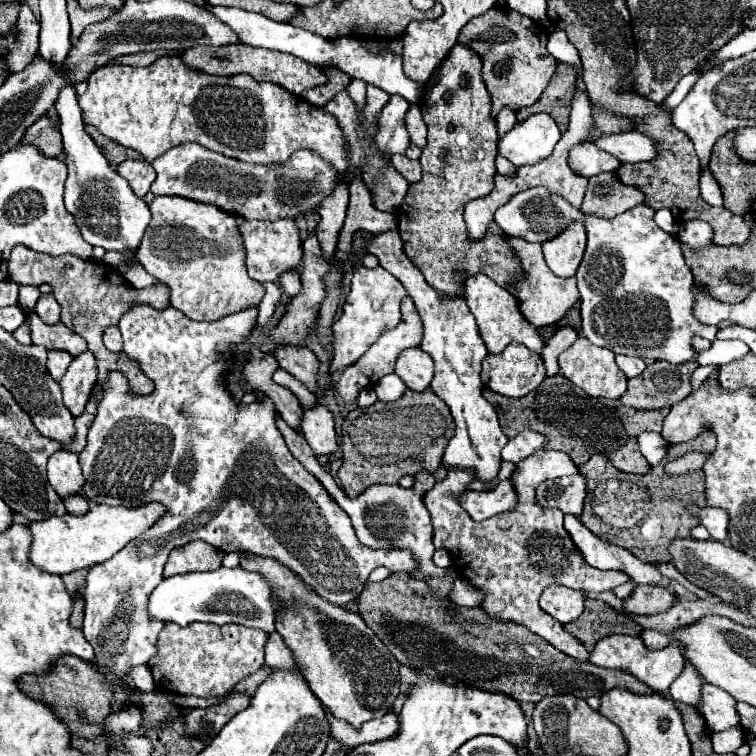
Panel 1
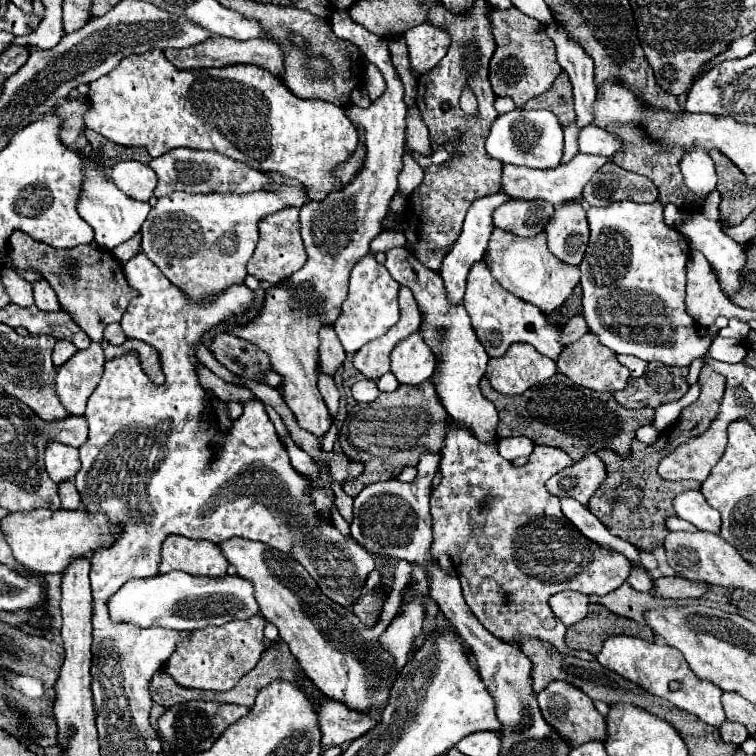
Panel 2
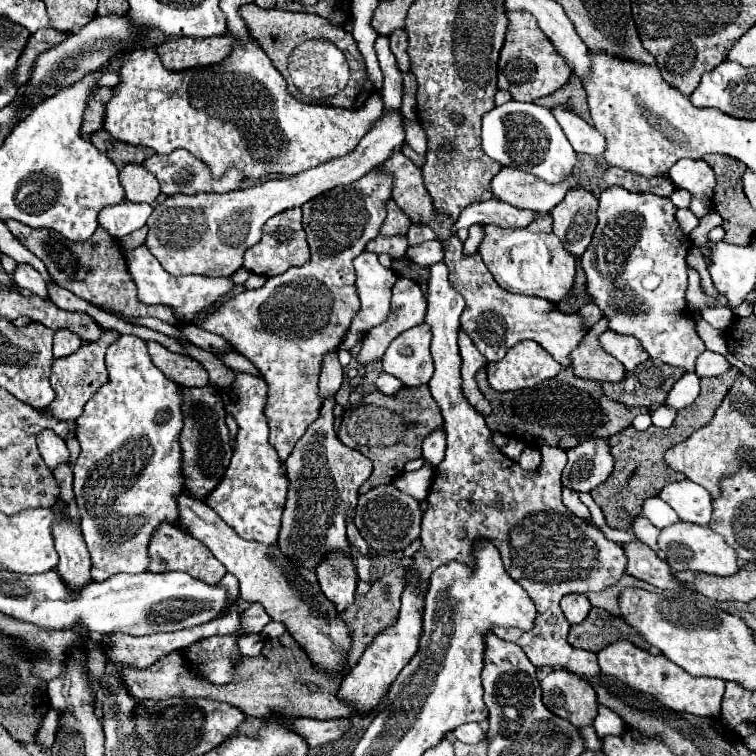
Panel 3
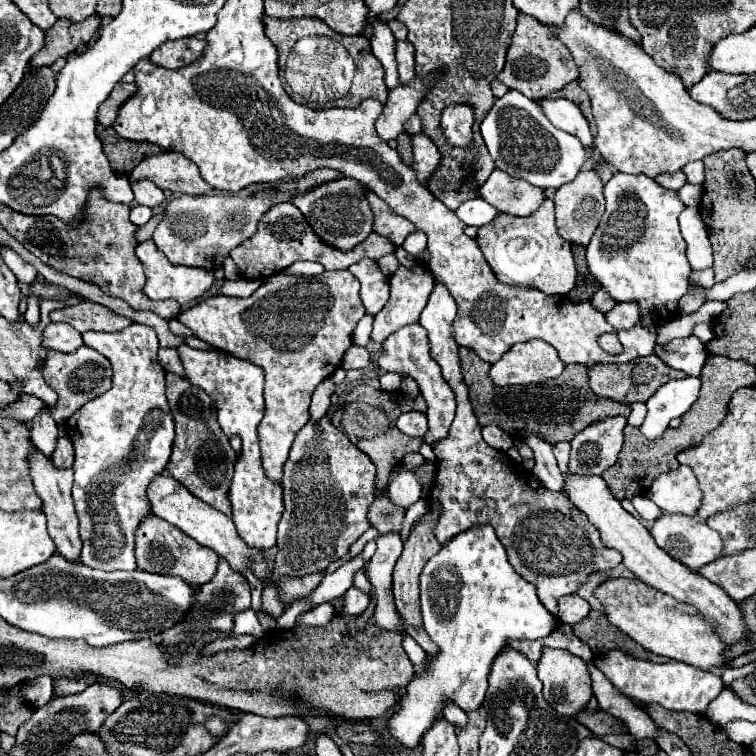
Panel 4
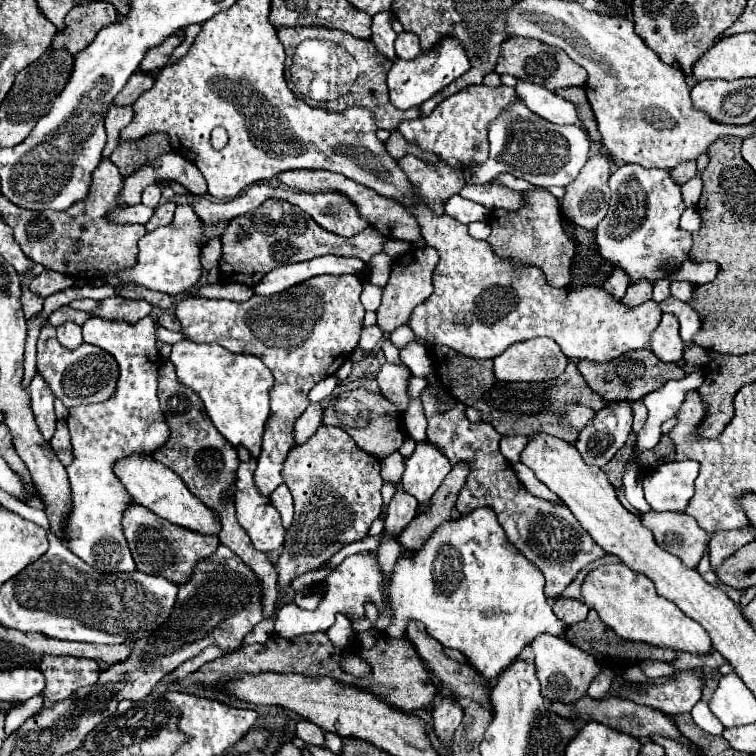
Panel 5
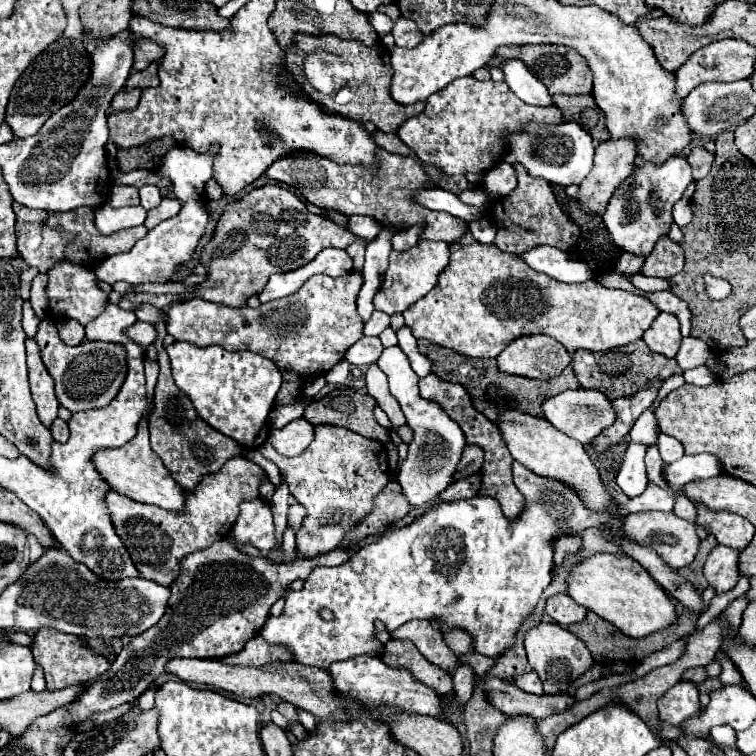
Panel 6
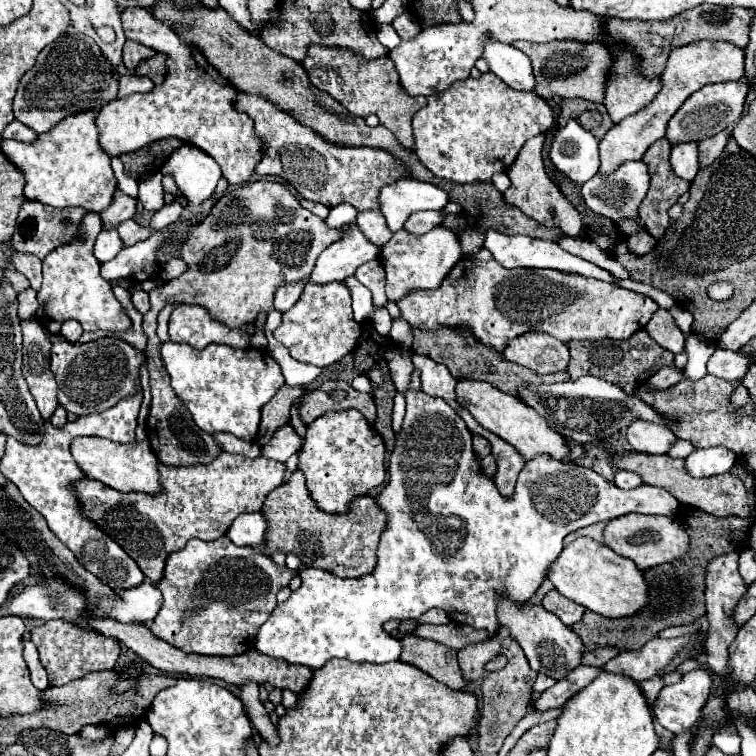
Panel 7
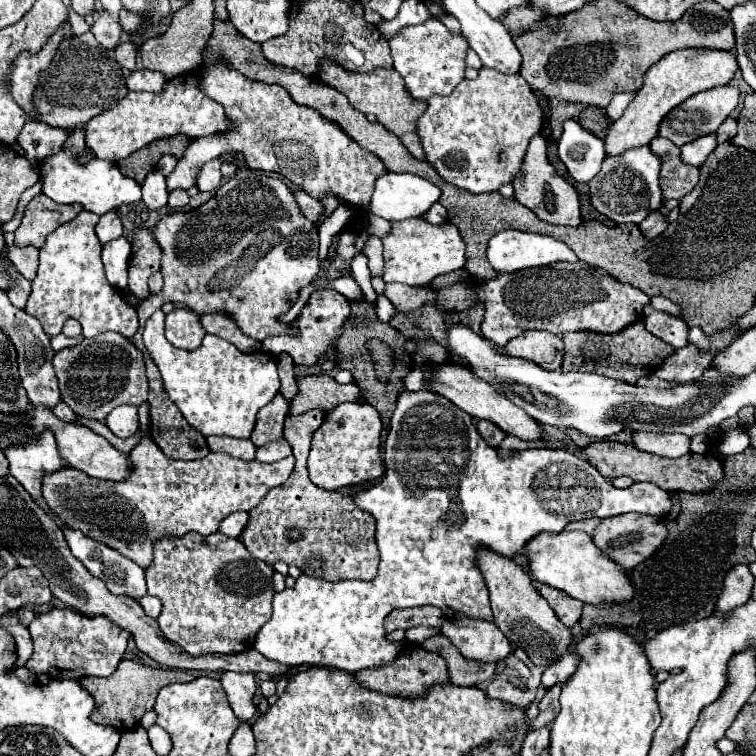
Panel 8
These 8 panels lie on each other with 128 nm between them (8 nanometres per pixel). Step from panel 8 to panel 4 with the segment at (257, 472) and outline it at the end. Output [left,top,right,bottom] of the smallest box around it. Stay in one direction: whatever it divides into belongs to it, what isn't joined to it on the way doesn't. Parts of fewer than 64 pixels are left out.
[136,514,218,586]

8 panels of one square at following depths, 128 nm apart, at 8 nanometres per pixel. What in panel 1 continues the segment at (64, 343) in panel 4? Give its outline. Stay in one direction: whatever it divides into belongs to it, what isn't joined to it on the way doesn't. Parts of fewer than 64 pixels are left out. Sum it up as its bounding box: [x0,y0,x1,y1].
[46,350,72,382]

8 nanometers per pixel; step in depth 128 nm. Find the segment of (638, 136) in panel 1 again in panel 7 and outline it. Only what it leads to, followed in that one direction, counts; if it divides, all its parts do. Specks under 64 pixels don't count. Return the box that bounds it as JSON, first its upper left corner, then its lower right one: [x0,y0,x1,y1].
[482,40,536,92]

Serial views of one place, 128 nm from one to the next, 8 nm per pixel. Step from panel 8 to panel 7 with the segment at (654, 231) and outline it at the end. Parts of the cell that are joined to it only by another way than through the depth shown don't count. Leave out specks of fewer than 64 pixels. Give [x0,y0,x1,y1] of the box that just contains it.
[628,230,656,256]

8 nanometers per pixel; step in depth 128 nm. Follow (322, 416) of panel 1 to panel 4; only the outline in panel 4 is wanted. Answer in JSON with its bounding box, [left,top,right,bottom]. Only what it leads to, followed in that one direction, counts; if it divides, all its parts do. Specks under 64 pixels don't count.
[178,20,398,482]

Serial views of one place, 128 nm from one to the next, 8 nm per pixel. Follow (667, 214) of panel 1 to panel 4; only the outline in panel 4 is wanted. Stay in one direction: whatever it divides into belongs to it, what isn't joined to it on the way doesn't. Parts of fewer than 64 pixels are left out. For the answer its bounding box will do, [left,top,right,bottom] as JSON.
[676,184,702,206]

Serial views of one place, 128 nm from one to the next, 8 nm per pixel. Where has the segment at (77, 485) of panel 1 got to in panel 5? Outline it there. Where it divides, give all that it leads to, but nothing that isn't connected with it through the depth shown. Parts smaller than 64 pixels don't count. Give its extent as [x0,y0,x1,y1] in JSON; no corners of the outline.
[28,374,56,440]

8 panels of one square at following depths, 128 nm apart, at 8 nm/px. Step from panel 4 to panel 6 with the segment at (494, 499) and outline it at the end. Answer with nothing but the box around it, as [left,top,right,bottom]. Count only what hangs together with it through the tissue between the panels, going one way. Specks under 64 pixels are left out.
[420,374,582,572]

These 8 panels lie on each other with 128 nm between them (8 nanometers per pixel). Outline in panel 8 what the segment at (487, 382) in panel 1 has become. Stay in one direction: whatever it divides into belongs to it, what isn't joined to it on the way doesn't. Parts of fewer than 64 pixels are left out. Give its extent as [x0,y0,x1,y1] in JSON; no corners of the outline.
[504,330,564,370]

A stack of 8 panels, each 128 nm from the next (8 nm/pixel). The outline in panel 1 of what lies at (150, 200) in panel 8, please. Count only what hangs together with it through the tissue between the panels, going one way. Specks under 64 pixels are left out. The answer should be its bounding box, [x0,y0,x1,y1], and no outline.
[118,160,156,198]

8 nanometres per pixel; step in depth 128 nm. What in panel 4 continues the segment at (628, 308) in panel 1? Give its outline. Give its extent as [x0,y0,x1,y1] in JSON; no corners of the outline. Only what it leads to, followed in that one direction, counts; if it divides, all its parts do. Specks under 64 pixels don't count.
[586,174,708,376]

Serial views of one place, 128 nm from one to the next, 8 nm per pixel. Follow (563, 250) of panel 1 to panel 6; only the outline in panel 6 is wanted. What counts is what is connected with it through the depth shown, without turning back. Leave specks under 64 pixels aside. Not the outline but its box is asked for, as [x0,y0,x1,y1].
[578,142,636,214]

